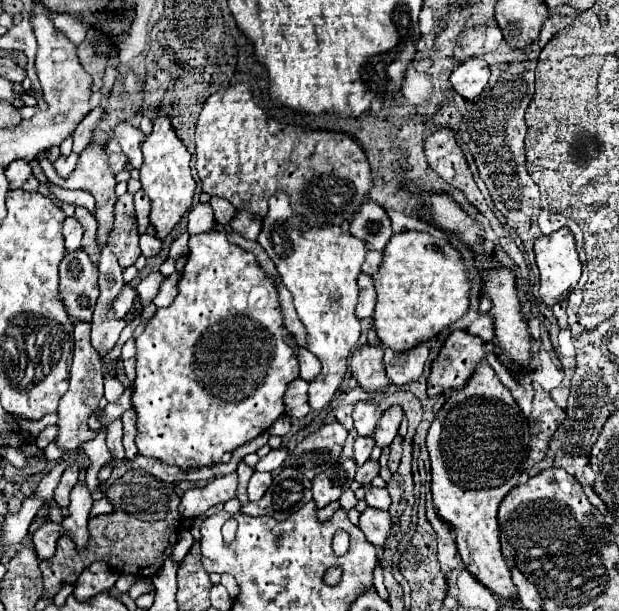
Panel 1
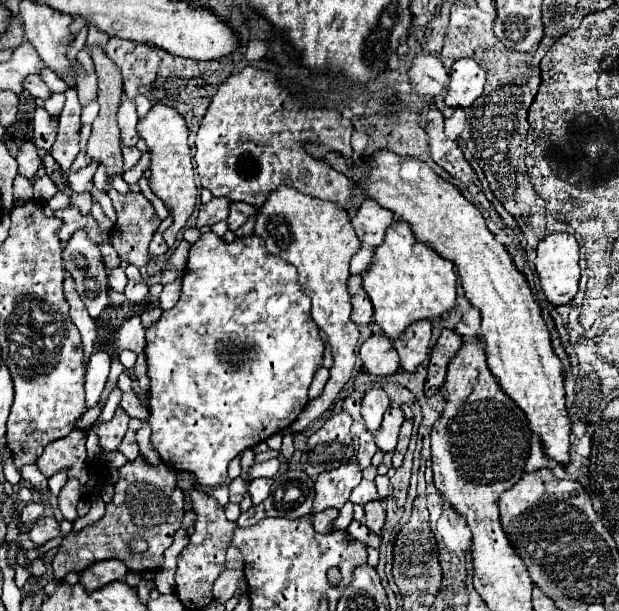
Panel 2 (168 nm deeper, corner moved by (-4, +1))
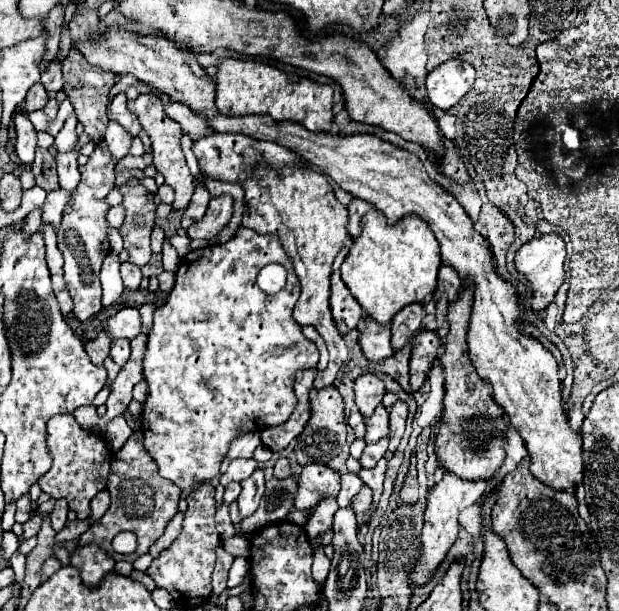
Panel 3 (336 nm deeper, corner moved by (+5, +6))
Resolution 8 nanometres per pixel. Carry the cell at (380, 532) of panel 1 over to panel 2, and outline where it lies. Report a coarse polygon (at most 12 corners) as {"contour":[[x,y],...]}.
{"contour":[[379,501],[365,505],[365,525],[381,535],[387,513]]}

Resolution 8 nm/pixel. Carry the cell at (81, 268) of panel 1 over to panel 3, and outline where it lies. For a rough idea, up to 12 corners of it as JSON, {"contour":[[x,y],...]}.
{"contour":[[108,146],[78,168],[56,230],[72,314],[102,310],[100,266],[110,254]]}

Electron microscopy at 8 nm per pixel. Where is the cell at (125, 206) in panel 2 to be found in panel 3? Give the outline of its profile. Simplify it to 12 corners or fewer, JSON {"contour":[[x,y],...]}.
{"contour":[[142,184],[122,186],[120,228],[132,264],[152,256],[156,202]]}

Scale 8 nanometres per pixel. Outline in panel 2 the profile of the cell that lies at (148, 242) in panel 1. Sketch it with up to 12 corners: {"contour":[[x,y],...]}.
{"contour":[[155,233],[149,245],[149,255],[159,257],[169,247],[161,233]]}

